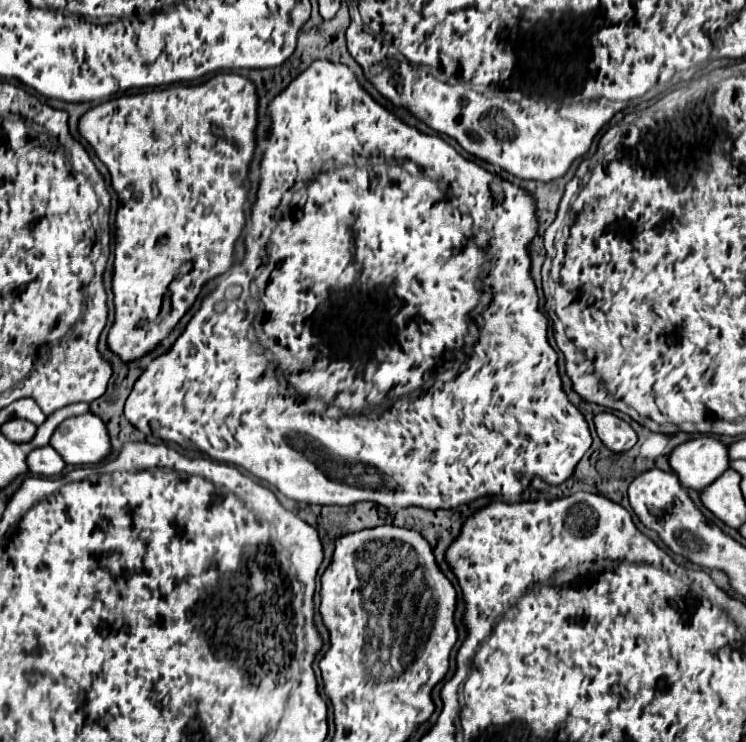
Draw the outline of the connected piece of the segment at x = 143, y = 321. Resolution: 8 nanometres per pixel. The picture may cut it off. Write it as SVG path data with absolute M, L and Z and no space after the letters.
M220 72L212 76L210 80L188 86L186 84L174 84L164 90L152 90L142 94L130 94L120 96L108 102L102 102L94 108L90 108L80 120L78 120L78 132L80 136L94 148L96 156L104 162L112 176L112 188L118 194L118 212L116 212L116 246L114 246L114 276L112 276L112 292L114 292L114 324L108 332L108 348L122 360L122 362L134 362L146 356L148 352L156 350L160 342L174 330L174 326L180 322L180 318L194 306L200 290L206 282L214 280L216 276L226 274L234 264L234 244L240 238L244 226L246 226L246 214L244 206L248 202L248 192L244 188L244 180L248 176L248 164L254 158L256 150L256 124L258 124L258 94L256 86L250 78L244 78L240 74Z

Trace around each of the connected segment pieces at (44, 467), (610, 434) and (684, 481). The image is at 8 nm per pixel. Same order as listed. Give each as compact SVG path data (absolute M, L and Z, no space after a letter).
M42 446L32 450L28 454L26 464L28 464L28 470L38 476L56 476L64 468L64 460L52 446Z
M610 412L596 414L594 424L596 424L596 432L598 432L600 440L612 452L626 452L638 440L638 436L632 430L632 426L628 422L624 422L622 418L610 414Z
M698 436L676 446L668 462L678 474L680 484L698 492L724 474L730 464L728 448L712 436Z

